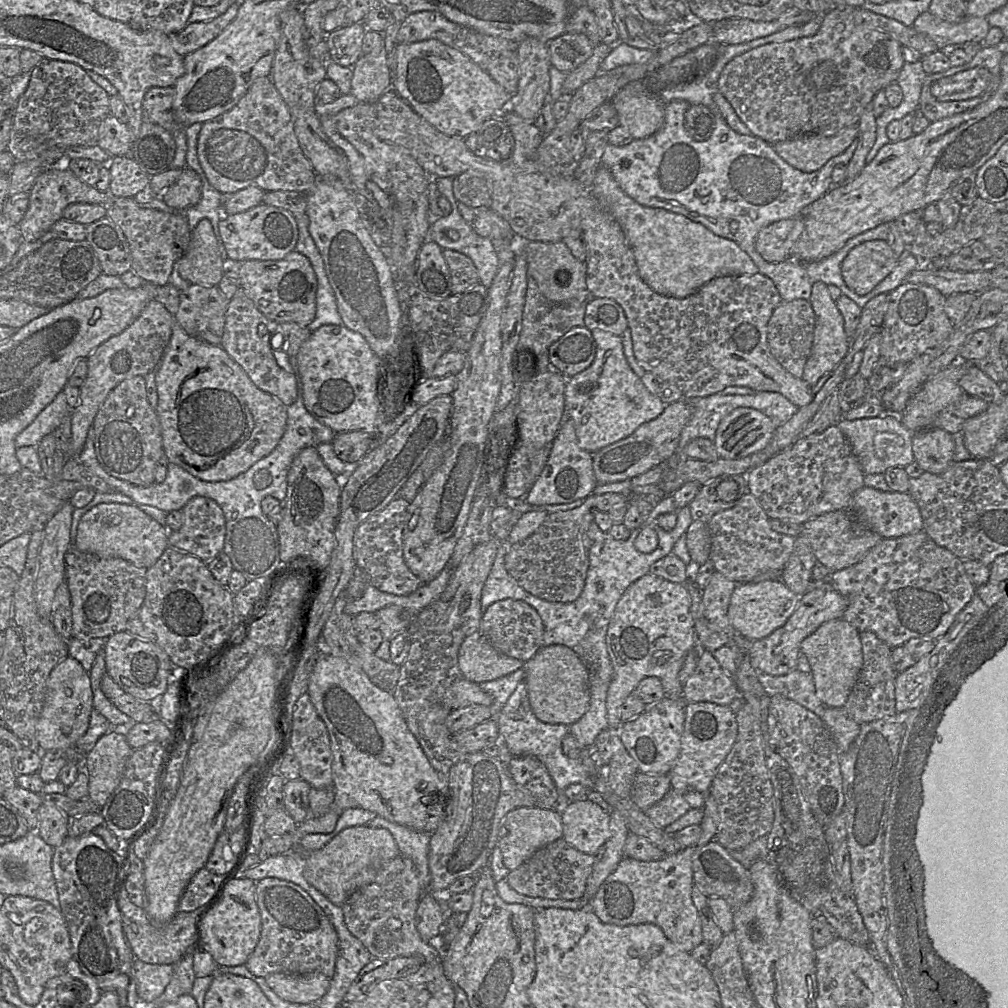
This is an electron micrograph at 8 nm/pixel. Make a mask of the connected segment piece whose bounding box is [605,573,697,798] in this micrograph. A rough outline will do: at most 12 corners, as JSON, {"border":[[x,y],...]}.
{"border":[[647,573],[616,604],[606,635],[609,789],[639,773],[618,734],[647,676],[683,699],[697,645],[682,583]]}

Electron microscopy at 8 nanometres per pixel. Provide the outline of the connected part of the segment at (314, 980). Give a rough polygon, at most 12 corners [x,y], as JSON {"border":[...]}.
{"border":[[277,972],[265,981],[281,999],[316,1003],[330,979],[320,972]]}

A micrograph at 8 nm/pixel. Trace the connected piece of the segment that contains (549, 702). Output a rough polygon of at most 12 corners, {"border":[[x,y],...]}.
{"border":[[571,648],[524,662],[531,709],[572,725],[590,706],[590,673]]}

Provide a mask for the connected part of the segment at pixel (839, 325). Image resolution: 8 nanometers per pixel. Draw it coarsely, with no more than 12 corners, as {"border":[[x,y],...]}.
{"border":[[825,283],[812,285],[816,324],[802,380],[812,387],[848,350],[844,319]]}

